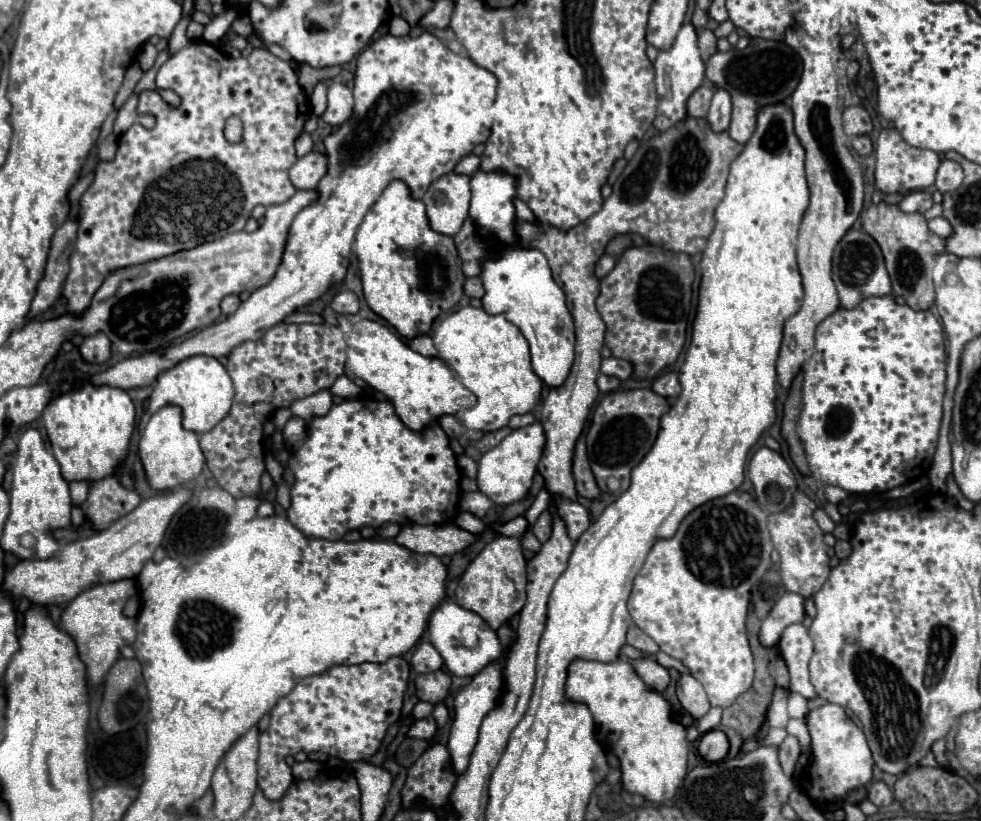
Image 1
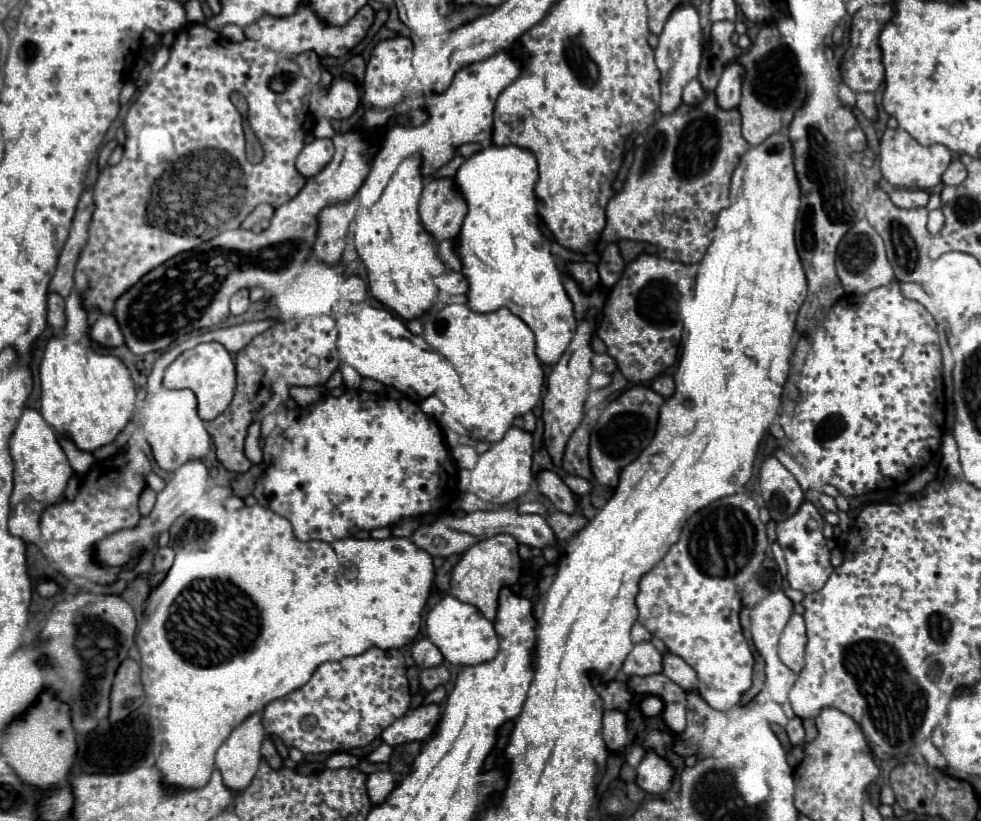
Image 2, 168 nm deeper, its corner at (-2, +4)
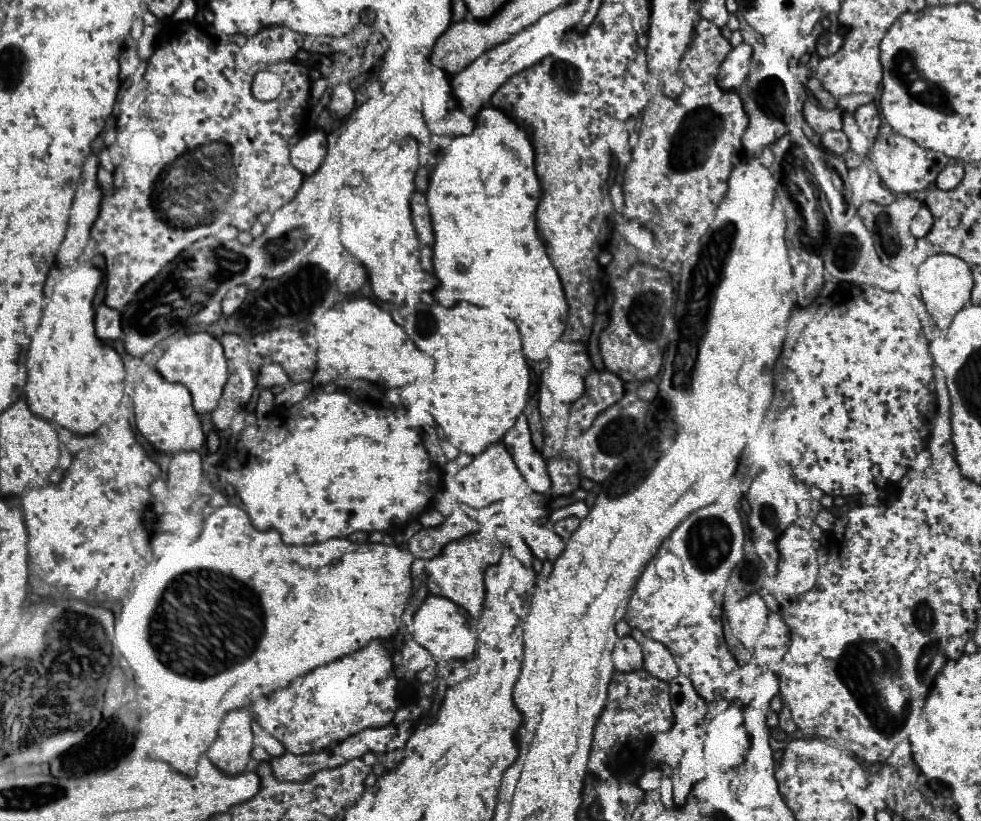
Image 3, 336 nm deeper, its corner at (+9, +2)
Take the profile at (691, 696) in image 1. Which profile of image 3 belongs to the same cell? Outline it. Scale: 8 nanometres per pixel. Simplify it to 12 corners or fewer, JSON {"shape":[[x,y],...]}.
{"shape":[[644,638],[644,668],[664,682],[678,676],[664,644]]}

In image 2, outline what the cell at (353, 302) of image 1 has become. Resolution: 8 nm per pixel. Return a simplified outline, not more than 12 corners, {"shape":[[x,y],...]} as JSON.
{"shape":[[351,276],[341,286],[349,302],[359,304],[367,296],[361,278]]}

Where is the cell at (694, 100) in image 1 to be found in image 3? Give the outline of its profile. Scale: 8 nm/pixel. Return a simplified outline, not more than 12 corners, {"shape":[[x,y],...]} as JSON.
{"shape":[[662,74],[664,94],[678,98],[684,90],[678,74]]}

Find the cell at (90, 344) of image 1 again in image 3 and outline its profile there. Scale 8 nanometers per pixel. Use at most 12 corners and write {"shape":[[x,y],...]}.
{"shape":[[96,308],[94,326],[100,340],[120,340],[120,312]]}

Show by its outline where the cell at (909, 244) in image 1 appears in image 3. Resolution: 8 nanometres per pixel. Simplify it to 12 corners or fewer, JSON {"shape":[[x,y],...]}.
{"shape":[[920,200],[890,206],[864,202],[858,216],[874,234],[880,260],[894,270],[912,264],[910,222]]}

